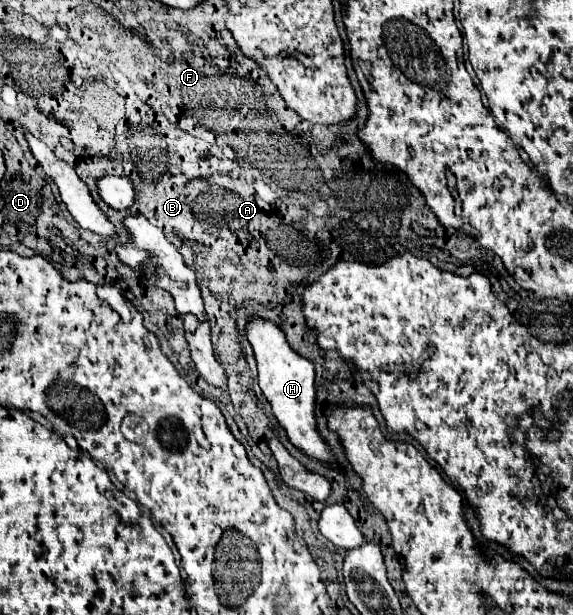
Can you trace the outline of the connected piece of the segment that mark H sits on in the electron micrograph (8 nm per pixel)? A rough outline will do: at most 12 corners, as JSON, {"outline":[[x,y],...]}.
{"outline":[[250,317],[258,383],[288,441],[338,461],[318,433],[314,367]]}

